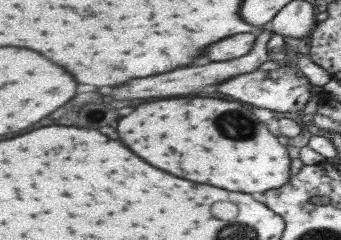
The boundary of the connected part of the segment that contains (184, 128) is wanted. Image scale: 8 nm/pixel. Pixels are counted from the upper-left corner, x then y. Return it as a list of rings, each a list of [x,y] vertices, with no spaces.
[[[171,98],[149,102],[125,116],[117,128],[121,140],[129,148],[135,148],[137,156],[143,156],[149,164],[155,164],[175,176],[183,176],[185,180],[215,184],[217,188],[245,194],[265,194],[290,183],[291,158],[287,146],[279,142],[277,134],[271,134],[267,123],[261,122],[255,112],[241,102],[227,102],[219,98]]]

